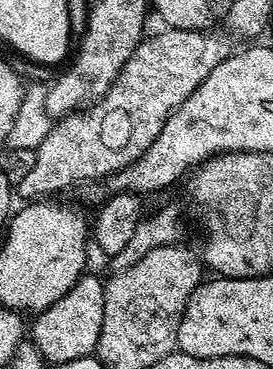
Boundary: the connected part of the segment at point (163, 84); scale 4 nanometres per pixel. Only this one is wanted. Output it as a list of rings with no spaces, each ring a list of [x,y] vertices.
[[[167,28],[163,32],[155,37],[147,36],[139,43],[128,63],[124,63],[120,75],[116,75],[105,97],[77,113],[67,113],[53,126],[50,136],[44,139],[44,143],[40,143],[36,151],[36,167],[32,167],[32,171],[28,171],[24,179],[20,179],[16,187],[17,196],[19,193],[26,197],[24,199],[46,199],[51,196],[49,193],[58,193],[69,185],[82,185],[85,181],[96,180],[97,177],[111,177],[113,173],[120,172],[136,159],[140,159],[140,155],[144,155],[156,135],[160,135],[164,123],[181,107],[184,99],[188,99],[188,95],[192,95],[192,91],[196,91],[196,87],[200,87],[200,83],[208,79],[210,72],[232,52],[231,46],[226,46],[225,39],[217,37],[211,31]]]

